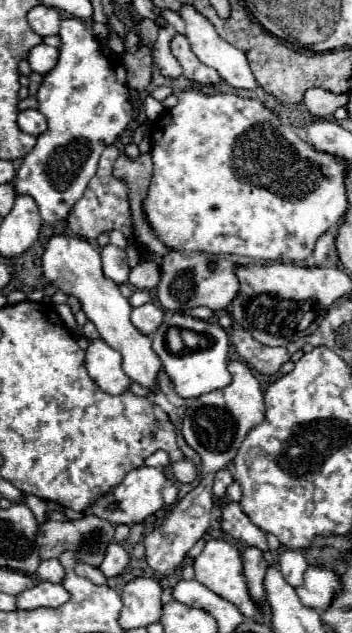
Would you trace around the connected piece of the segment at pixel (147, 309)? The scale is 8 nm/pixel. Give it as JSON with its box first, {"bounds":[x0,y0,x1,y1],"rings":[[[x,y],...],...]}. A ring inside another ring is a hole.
{"bounds":[131,302,163,334],"rings":[[[147,302],[139,308],[133,308],[131,312],[131,322],[135,324],[135,328],[139,328],[143,334],[151,334],[157,330],[157,326],[161,326],[163,322],[163,310],[153,304],[153,302]]]}

